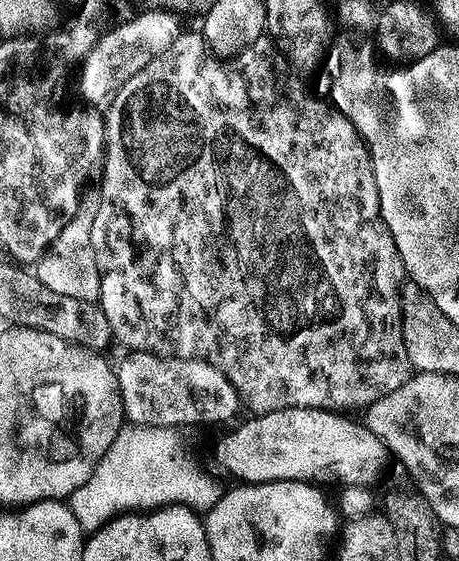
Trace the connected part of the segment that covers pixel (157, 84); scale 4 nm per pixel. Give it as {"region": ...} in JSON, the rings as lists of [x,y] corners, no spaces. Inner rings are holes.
{"region":[[[184,30],[184,31],[183,31],[183,32],[182,32],[182,33],[181,33],[181,34],[179,34],[179,36],[178,36],[178,37],[177,37],[177,38],[176,38],[176,39],[175,39],[175,40],[174,40],[174,41],[173,41],[173,45],[169,45],[169,49],[165,49],[165,53],[161,53],[161,54],[160,54],[160,55],[158,55],[158,56],[157,56],[157,57],[156,57],[156,59],[154,59],[154,60],[153,60],[153,61],[149,61],[149,65],[145,65],[145,69],[141,69],[141,70],[140,70],[140,71],[138,71],[138,72],[137,72],[137,73],[133,73],[133,77],[129,77],[129,78],[128,78],[128,79],[124,79],[124,80],[122,80],[122,82],[120,82],[120,83],[119,83],[119,84],[118,84],[118,87],[117,87],[117,90],[116,90],[116,91],[115,91],[115,92],[114,92],[114,94],[112,94],[112,95],[111,95],[111,97],[110,97],[110,100],[109,100],[109,102],[108,102],[108,103],[107,103],[107,104],[106,104],[106,107],[105,107],[105,109],[107,109],[107,113],[106,113],[106,112],[105,112],[105,156],[104,156],[104,157],[103,157],[103,159],[102,159],[102,161],[101,161],[101,171],[102,171],[102,167],[103,167],[103,181],[102,181],[102,182],[101,182],[101,183],[100,183],[100,185],[99,185],[99,191],[100,191],[100,194],[99,194],[99,193],[98,193],[98,195],[97,195],[97,200],[98,200],[98,207],[97,207],[97,209],[96,209],[96,216],[95,216],[95,217],[93,217],[93,223],[92,223],[92,235],[91,235],[91,247],[92,247],[92,253],[93,253],[93,255],[95,255],[95,257],[96,257],[96,265],[97,265],[97,269],[98,269],[98,270],[99,270],[99,275],[100,275],[100,295],[99,295],[99,300],[98,300],[98,304],[99,304],[99,308],[100,308],[100,309],[101,309],[101,310],[103,310],[103,312],[104,312],[104,313],[105,313],[105,317],[109,317],[109,325],[110,325],[110,326],[111,326],[111,333],[112,333],[112,336],[114,336],[114,338],[115,338],[115,339],[116,339],[116,340],[118,340],[118,342],[119,342],[119,339],[120,339],[120,341],[121,341],[121,342],[123,342],[123,343],[124,343],[124,345],[125,345],[125,346],[124,346],[124,348],[127,348],[127,349],[130,349],[130,350],[133,350],[133,351],[151,351],[151,352],[153,352],[153,353],[154,353],[154,355],[164,355],[164,356],[165,356],[165,357],[181,357],[181,358],[182,358],[182,359],[204,359],[204,360],[205,360],[205,361],[206,361],[206,363],[208,363],[208,364],[209,364],[209,365],[213,365],[213,366],[214,366],[214,367],[216,367],[216,368],[217,368],[217,369],[219,369],[219,370],[220,370],[220,371],[221,371],[221,373],[223,373],[223,374],[224,374],[224,375],[225,375],[225,377],[226,377],[226,378],[227,378],[227,380],[228,380],[228,381],[230,381],[230,382],[231,382],[231,384],[232,384],[232,385],[233,385],[233,389],[234,389],[234,390],[235,390],[235,392],[236,392],[236,393],[238,393],[238,394],[239,394],[239,402],[240,402],[240,404],[242,404],[242,406],[243,406],[243,407],[244,407],[244,408],[246,408],[246,410],[247,410],[247,407],[248,407],[248,409],[249,409],[249,410],[251,410],[251,413],[254,413],[254,414],[255,414],[255,415],[264,415],[264,414],[265,414],[265,413],[273,413],[273,412],[274,412],[274,411],[280,411],[280,410],[281,410],[281,409],[293,409],[293,408],[294,408],[294,407],[318,407],[318,408],[320,408],[320,409],[343,409],[343,408],[339,408],[339,407],[359,407],[359,409],[365,409],[365,408],[367,408],[367,407],[368,407],[368,405],[369,405],[369,404],[370,404],[370,403],[372,403],[372,402],[373,402],[373,401],[377,401],[377,400],[378,400],[378,399],[380,399],[380,398],[381,398],[381,397],[385,397],[385,396],[386,396],[386,395],[388,395],[388,394],[389,394],[389,393],[393,393],[393,389],[401,389],[401,385],[405,385],[405,381],[406,381],[406,380],[407,380],[407,379],[409,379],[409,378],[411,378],[411,376],[412,376],[412,374],[413,374],[413,368],[412,368],[412,365],[411,365],[411,362],[410,362],[410,361],[409,361],[409,353],[405,353],[405,345],[404,345],[404,344],[403,344],[403,318],[402,318],[402,317],[401,317],[401,305],[400,305],[400,304],[399,304],[399,297],[400,297],[400,294],[401,294],[401,288],[402,288],[402,286],[403,286],[403,284],[404,284],[404,282],[405,282],[405,272],[404,272],[404,269],[403,269],[403,262],[402,262],[402,261],[401,261],[401,257],[400,257],[400,256],[399,256],[399,254],[398,254],[398,253],[397,253],[397,251],[396,251],[396,249],[395,249],[395,246],[394,246],[394,245],[393,245],[393,237],[392,237],[392,236],[391,236],[391,234],[390,234],[390,233],[389,233],[389,229],[388,229],[388,228],[387,228],[387,226],[386,226],[386,225],[385,225],[385,221],[384,221],[384,220],[383,220],[383,218],[382,218],[382,217],[381,217],[381,213],[380,213],[380,212],[379,212],[379,198],[378,198],[378,197],[377,197],[377,181],[373,181],[373,169],[372,169],[372,168],[371,168],[371,153],[370,153],[370,151],[368,151],[368,149],[367,149],[367,145],[366,145],[366,143],[364,143],[364,141],[363,141],[363,138],[361,138],[361,137],[360,137],[360,135],[359,135],[359,130],[357,130],[357,129],[356,129],[356,128],[355,128],[355,126],[354,126],[354,125],[352,125],[352,124],[351,124],[351,122],[349,122],[349,121],[348,121],[348,120],[347,120],[347,119],[346,119],[346,117],[345,117],[345,116],[344,116],[344,115],[342,115],[342,113],[341,113],[341,112],[340,112],[340,111],[339,111],[339,110],[337,110],[337,109],[336,109],[336,108],[335,108],[335,106],[334,106],[334,105],[332,105],[332,104],[331,104],[331,103],[330,103],[330,102],[328,102],[328,100],[327,100],[327,99],[326,99],[326,98],[323,98],[323,99],[324,99],[324,100],[323,100],[323,99],[318,99],[318,97],[317,97],[317,96],[315,96],[315,95],[314,95],[314,93],[313,93],[313,92],[311,92],[311,91],[310,91],[310,89],[309,89],[309,88],[307,88],[307,83],[306,83],[306,81],[305,81],[305,80],[303,80],[303,79],[306,79],[306,78],[304,78],[304,76],[303,76],[303,75],[302,75],[302,74],[300,74],[300,72],[298,72],[298,71],[296,71],[296,70],[295,70],[295,68],[294,68],[294,67],[292,67],[292,66],[291,66],[291,62],[290,62],[290,61],[288,61],[288,59],[286,59],[286,58],[285,58],[285,57],[284,57],[284,56],[283,56],[283,53],[282,53],[282,51],[280,51],[280,50],[279,50],[279,48],[278,48],[278,47],[276,47],[276,46],[275,46],[275,44],[274,44],[274,42],[272,42],[272,40],[271,40],[271,39],[270,39],[270,38],[267,38],[267,37],[264,37],[264,38],[262,38],[262,39],[258,39],[258,40],[257,40],[257,41],[253,41],[253,42],[252,42],[252,43],[251,43],[251,44],[249,44],[249,45],[248,45],[248,46],[247,46],[247,47],[246,47],[246,49],[244,49],[244,51],[241,51],[241,52],[239,52],[239,54],[238,54],[238,55],[236,55],[236,56],[234,56],[234,57],[227,57],[227,58],[224,58],[224,59],[222,59],[222,58],[219,58],[219,57],[210,57],[210,58],[211,58],[211,59],[203,59],[203,54],[205,54],[205,53],[206,53],[206,54],[208,54],[208,51],[209,51],[209,48],[208,48],[208,45],[207,45],[207,40],[206,40],[206,39],[204,39],[204,38],[203,38],[203,36],[202,36],[202,34],[199,34],[199,33],[196,33],[196,32],[195,32],[195,35],[194,35],[194,33],[193,33],[193,32],[191,32],[191,31],[187,31],[187,30]]]}

